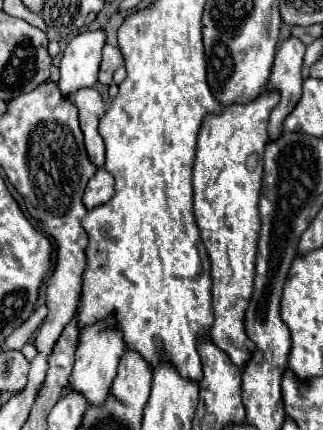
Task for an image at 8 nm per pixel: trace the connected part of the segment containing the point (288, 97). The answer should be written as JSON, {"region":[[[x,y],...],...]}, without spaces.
{"region":[[[296,36],[282,38],[276,50],[276,60],[272,66],[268,88],[276,88],[282,98],[270,114],[270,122],[268,122],[270,136],[278,136],[278,132],[282,132],[282,120],[294,110],[294,104],[302,96],[300,70],[302,70],[304,52],[306,52],[306,46]]]}

